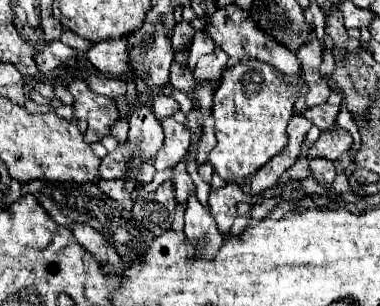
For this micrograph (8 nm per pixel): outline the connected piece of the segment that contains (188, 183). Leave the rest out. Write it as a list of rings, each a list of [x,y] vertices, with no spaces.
[[[180,161],[174,169],[172,169],[172,183],[174,183],[174,189],[176,189],[176,201],[186,207],[186,197],[194,195],[196,187],[194,187],[194,181],[190,177],[190,173],[186,171],[186,161]]]

